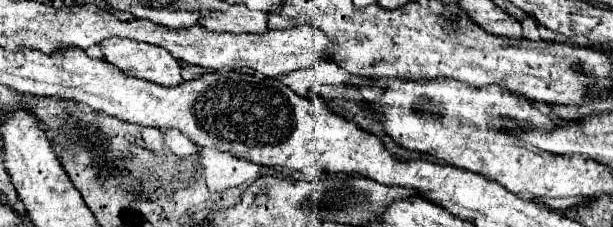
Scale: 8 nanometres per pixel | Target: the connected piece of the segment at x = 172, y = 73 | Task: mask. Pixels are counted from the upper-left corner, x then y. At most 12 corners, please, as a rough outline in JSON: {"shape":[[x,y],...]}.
{"shape":[[106,38],[104,62],[126,76],[182,84],[180,64],[160,46]]}

